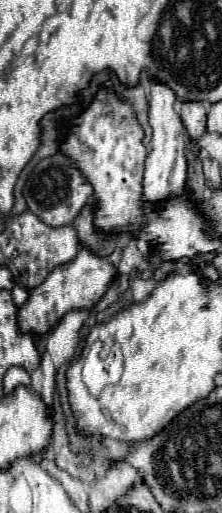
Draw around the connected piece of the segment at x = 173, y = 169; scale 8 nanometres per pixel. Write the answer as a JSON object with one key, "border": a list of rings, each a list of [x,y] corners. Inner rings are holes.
{"border":[[[150,81],[150,125],[152,141],[144,171],[144,201],[158,203],[184,191],[186,185],[186,127],[176,111],[176,93],[162,81]]]}

